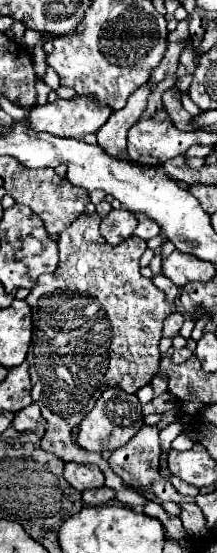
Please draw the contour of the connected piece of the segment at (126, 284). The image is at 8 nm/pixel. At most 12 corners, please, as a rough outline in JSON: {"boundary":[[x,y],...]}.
{"boundary":[[99,215],[59,235],[59,269],[27,305],[41,449],[93,463],[123,505],[145,497],[77,447],[109,387],[159,371],[173,313]]}

